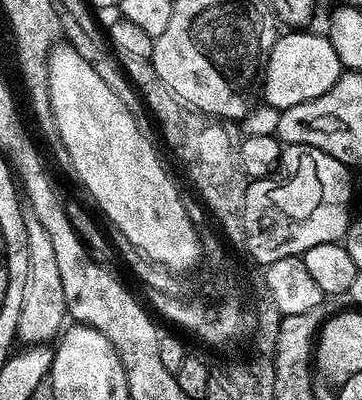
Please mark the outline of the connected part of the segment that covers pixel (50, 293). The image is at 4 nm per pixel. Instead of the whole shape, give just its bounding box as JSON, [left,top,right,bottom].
[17,213,66,345]

